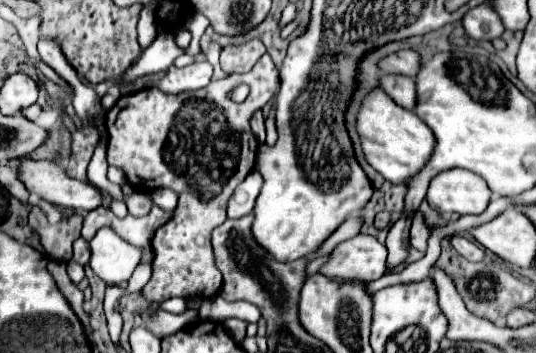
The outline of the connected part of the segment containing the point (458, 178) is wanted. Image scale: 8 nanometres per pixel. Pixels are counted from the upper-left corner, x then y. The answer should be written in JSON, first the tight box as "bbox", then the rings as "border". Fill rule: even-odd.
{"bbox":[426,168,490,214],"border":[[[452,168],[430,180],[426,200],[440,214],[482,214],[490,202],[490,190],[478,174]]]}

